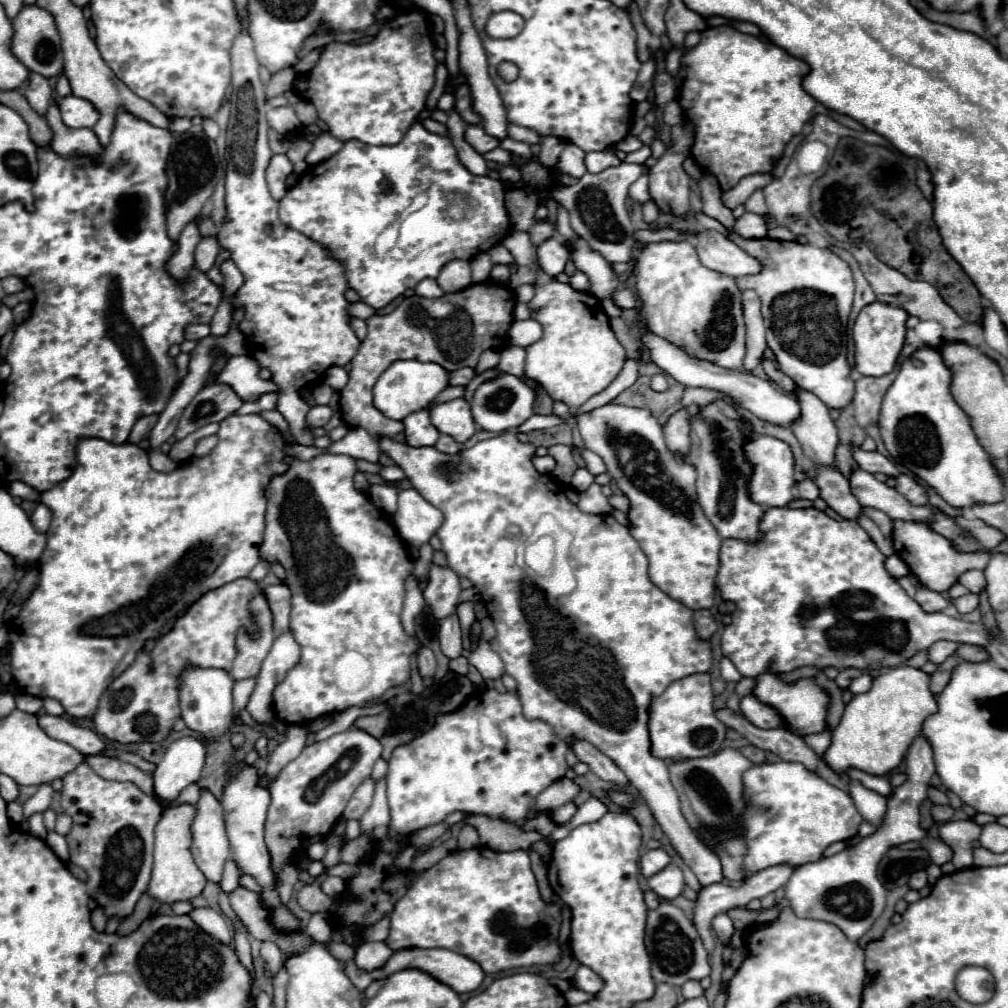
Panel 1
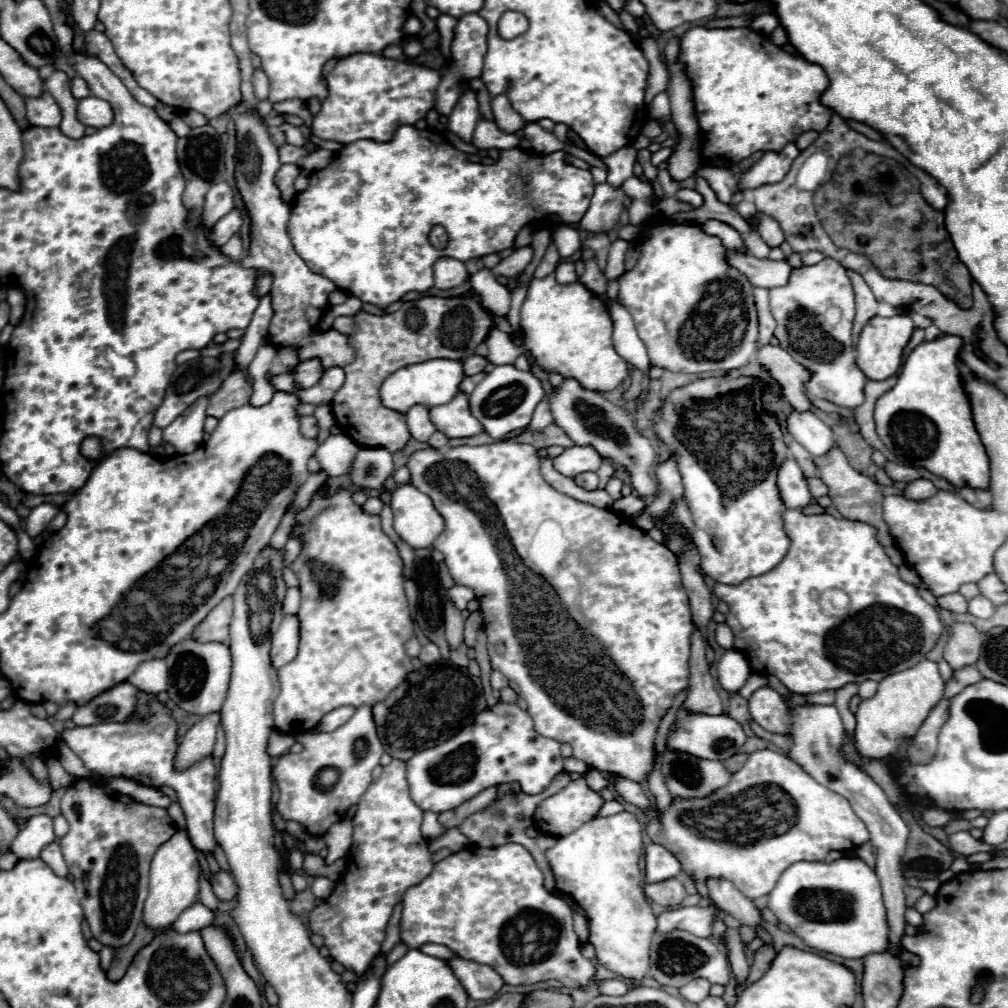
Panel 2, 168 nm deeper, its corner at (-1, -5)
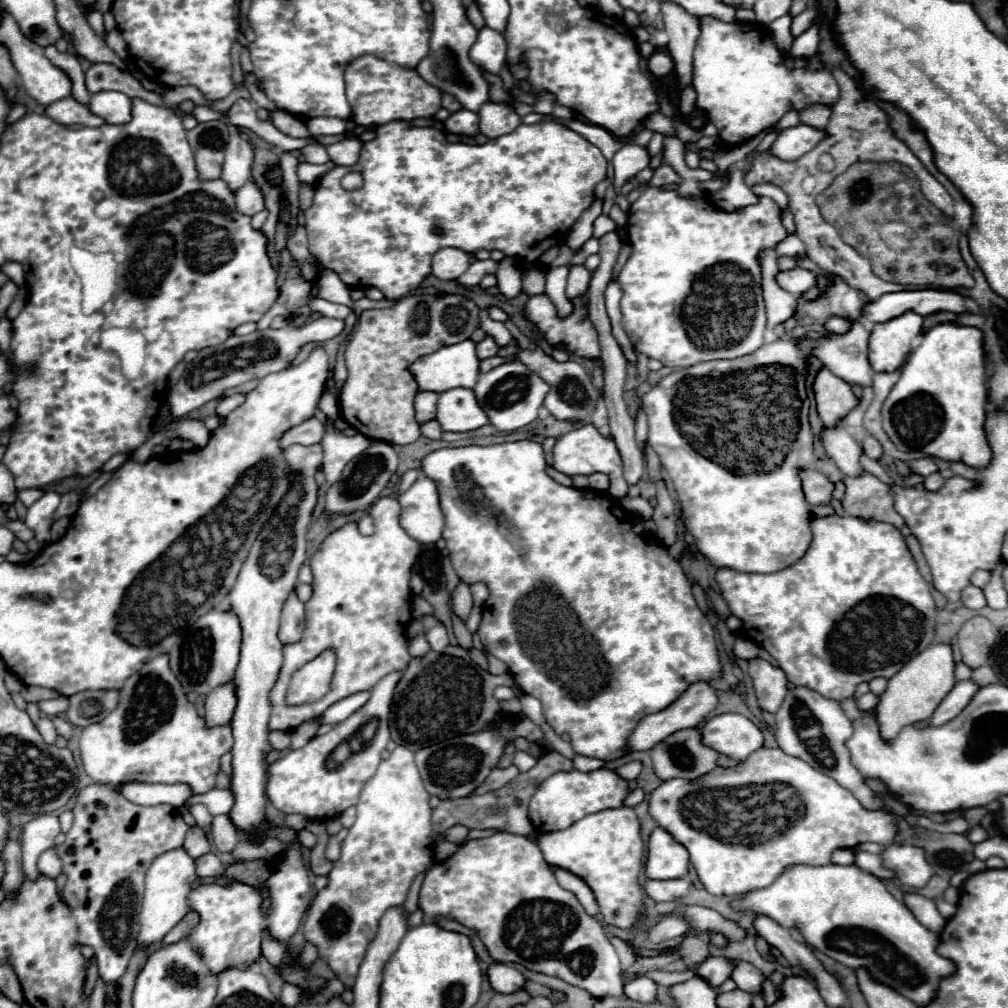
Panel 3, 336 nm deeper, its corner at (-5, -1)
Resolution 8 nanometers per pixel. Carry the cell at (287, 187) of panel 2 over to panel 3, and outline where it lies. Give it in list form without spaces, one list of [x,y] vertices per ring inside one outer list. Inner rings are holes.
[[[327,162],[327,164],[321,164],[321,166],[315,166],[315,164],[299,164],[297,166],[297,176],[301,182],[309,182],[309,184],[315,184],[329,168],[333,168],[335,164],[333,162]]]

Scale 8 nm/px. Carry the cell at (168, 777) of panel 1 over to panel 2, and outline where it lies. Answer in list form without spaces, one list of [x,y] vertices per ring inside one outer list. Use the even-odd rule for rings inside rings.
[[[211,712],[209,716],[201,716],[201,720],[189,728],[189,732],[179,742],[179,750],[175,756],[175,766],[179,770],[195,764],[197,760],[213,752],[219,720],[219,712]]]

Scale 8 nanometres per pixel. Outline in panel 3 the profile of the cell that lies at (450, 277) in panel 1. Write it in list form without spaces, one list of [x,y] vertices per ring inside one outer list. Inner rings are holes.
[[[443,248],[433,256],[433,274],[439,280],[457,280],[471,264],[471,256],[459,248]]]

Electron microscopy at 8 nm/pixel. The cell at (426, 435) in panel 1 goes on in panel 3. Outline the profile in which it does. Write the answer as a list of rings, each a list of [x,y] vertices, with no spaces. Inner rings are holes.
[[[419,392],[415,396],[415,420],[419,424],[425,424],[435,418],[435,404],[437,404],[435,392]]]

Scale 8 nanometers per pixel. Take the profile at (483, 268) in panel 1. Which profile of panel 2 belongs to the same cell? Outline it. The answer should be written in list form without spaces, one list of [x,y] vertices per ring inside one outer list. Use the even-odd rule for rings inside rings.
[[[487,268],[473,274],[469,278],[469,284],[481,296],[481,306],[487,312],[491,312],[495,316],[507,316],[509,304],[511,304],[511,294],[503,284],[499,284],[495,280],[495,276]]]

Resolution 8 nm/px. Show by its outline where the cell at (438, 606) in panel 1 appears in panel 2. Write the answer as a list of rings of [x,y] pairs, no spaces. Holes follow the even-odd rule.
[[[453,586],[453,588],[447,592],[447,596],[455,602],[455,606],[457,606],[459,610],[465,610],[467,604],[469,604],[469,600],[475,598],[475,592],[473,592],[471,588],[467,588],[467,586]]]

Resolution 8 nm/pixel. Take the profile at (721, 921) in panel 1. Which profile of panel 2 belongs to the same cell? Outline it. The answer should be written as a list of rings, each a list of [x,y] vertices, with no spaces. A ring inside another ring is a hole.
[[[727,930],[725,934],[725,944],[729,946],[729,962],[731,962],[731,968],[733,968],[733,976],[737,980],[737,984],[743,984],[749,976],[749,964],[745,960],[745,944],[741,942],[739,938],[739,932],[737,930]]]

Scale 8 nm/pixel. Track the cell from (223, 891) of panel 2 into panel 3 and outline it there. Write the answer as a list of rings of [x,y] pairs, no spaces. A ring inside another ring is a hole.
[[[205,854],[203,858],[197,860],[197,874],[201,878],[219,878],[223,876],[223,872],[225,872],[225,866],[215,854]]]

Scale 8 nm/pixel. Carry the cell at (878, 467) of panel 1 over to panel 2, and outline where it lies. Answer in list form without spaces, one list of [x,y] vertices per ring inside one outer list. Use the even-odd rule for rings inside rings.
[[[887,462],[885,472],[887,472],[893,480],[901,480],[901,482],[913,482],[913,480],[921,478],[919,472],[917,472],[917,468],[907,466],[907,464],[901,464],[901,462]]]

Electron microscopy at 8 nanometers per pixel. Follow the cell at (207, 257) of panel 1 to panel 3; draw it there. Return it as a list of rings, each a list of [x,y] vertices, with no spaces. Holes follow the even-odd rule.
[[[247,182],[243,188],[235,192],[235,204],[237,204],[239,214],[255,216],[257,212],[263,210],[263,196],[253,182]]]

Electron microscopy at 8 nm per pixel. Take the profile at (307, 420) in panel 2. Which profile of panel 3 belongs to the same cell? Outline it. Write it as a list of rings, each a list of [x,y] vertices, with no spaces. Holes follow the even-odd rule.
[[[313,416],[305,422],[301,422],[299,426],[291,428],[289,432],[285,432],[285,436],[281,438],[281,448],[289,448],[291,444],[303,444],[303,446],[309,446],[309,444],[317,444],[321,442],[323,438],[323,424]]]

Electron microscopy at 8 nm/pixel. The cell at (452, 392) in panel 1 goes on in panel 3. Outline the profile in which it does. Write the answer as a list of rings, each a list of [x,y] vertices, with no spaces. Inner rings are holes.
[[[515,348],[515,354],[507,356],[507,358],[499,358],[499,356],[493,356],[489,360],[483,360],[481,366],[479,366],[479,372],[485,374],[489,370],[493,370],[495,366],[503,364],[505,360],[511,360],[513,356],[519,356],[519,360],[523,360],[529,368],[533,368],[547,384],[551,384],[551,390],[547,392],[545,396],[545,402],[543,406],[557,418],[557,420],[567,420],[567,422],[573,422],[575,426],[583,426],[589,422],[591,414],[595,412],[595,406],[597,406],[597,400],[599,400],[599,390],[593,386],[591,378],[587,376],[587,372],[583,370],[581,364],[577,362],[555,362],[551,356],[545,356],[539,348],[535,350],[523,350],[523,348]]]

